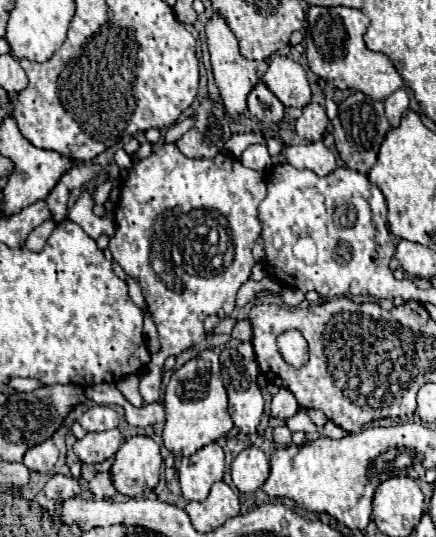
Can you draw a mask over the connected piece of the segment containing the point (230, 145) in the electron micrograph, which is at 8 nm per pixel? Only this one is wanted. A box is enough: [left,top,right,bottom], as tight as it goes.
[224,133,266,157]

